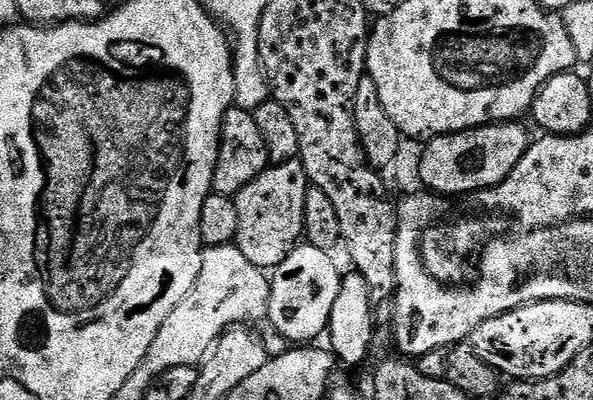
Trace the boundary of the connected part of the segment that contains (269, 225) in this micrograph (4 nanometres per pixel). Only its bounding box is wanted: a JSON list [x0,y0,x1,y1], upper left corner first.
[235,159,311,271]

